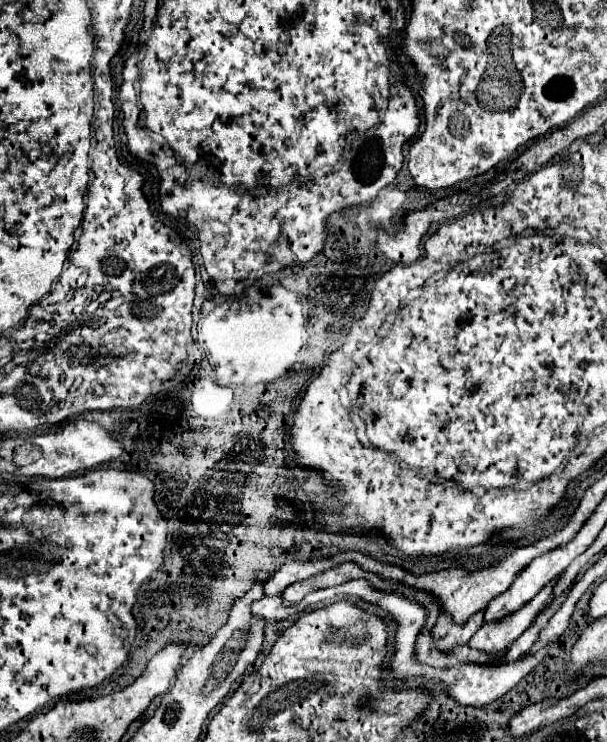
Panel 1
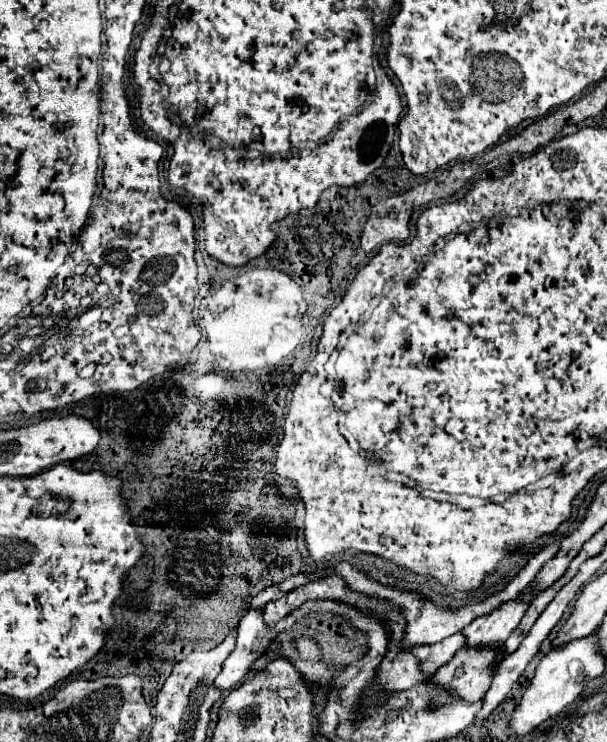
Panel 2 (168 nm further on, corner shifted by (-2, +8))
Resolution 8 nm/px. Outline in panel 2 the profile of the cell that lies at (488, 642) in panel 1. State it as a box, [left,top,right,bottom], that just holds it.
[429,647,501,703]

